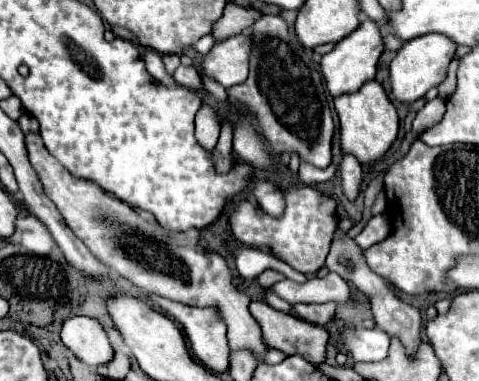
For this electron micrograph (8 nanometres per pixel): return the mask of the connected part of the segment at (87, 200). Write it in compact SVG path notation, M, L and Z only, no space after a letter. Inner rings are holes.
M35 132L25 134L25 146L29 152L29 162L43 182L45 194L55 202L67 226L77 238L83 240L95 258L145 292L153 292L189 306L219 306L229 328L227 338L231 350L249 348L257 354L257 358L267 350L261 340L261 328L249 312L247 294L233 288L231 272L225 260L221 256L207 256L207 250L199 246L199 230L177 232L173 236L155 220L151 212L127 206L115 194L105 192L99 184L87 178L75 178L47 152L41 136Z

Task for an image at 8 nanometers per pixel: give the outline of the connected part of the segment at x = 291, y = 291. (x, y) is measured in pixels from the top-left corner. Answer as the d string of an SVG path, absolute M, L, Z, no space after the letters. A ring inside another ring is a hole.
M329 272L325 278L311 278L305 284L297 284L293 280L281 280L277 284L273 284L269 288L273 294L277 294L279 298L287 300L289 304L299 304L299 302L349 302L351 294L349 294L349 286L347 282L335 274Z

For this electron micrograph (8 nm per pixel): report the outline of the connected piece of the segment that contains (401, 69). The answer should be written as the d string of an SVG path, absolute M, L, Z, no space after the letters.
M425 34L423 38L405 42L391 62L393 96L401 102L415 102L423 98L431 88L437 88L447 78L447 68L455 56L455 50L455 42L451 42L451 38L443 38L443 34Z

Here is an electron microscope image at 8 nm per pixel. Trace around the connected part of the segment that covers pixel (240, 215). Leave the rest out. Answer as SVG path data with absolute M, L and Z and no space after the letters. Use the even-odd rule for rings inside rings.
M301 162L299 182L285 184L285 188L283 188L285 202L287 202L283 216L273 218L265 212L257 212L249 202L239 202L239 204L235 204L235 208L231 212L233 236L245 246L273 250L289 266L293 266L295 270L299 270L303 274L315 274L325 264L325 258L327 258L327 252L329 252L329 246L333 240L333 232L337 228L335 216L333 216L335 200L323 198L315 190L315 186L319 182L333 180L335 172L337 172L335 164L329 164L327 168L317 168L317 166L311 166L309 162Z

